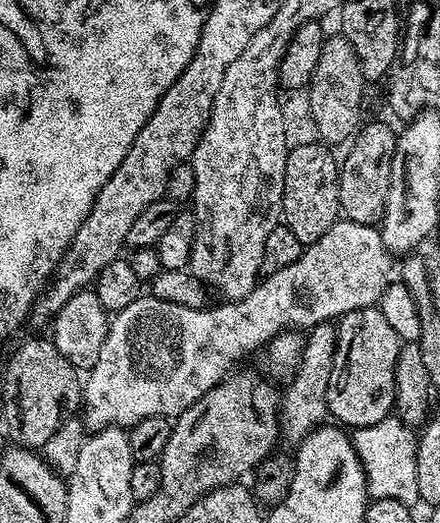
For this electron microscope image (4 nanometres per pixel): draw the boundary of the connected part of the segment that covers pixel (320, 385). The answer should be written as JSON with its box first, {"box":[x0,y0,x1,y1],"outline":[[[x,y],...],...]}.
{"box":[278,321,338,443],"outline":[[[323,321],[320,325],[306,330],[301,359],[297,363],[295,372],[290,374],[286,382],[287,390],[282,390],[281,400],[278,402],[279,431],[283,441],[292,441],[292,443],[304,441],[314,429],[318,429],[328,420],[329,375],[333,371],[333,355],[338,338],[338,328],[330,321]]]}

